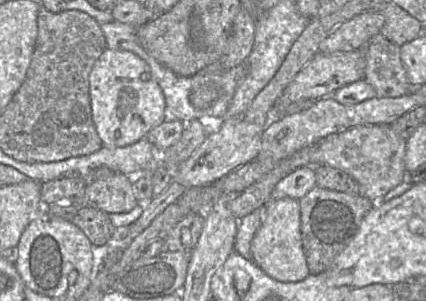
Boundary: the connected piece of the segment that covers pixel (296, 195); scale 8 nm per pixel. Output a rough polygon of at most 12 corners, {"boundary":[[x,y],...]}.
{"boundary":[[302,167],[276,184],[270,201],[300,200],[315,186],[315,167]]}

